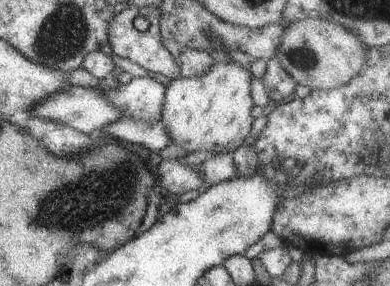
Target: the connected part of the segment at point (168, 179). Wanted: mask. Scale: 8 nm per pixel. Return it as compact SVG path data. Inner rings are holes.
M164 159L158 166L159 183L165 188L170 197L178 197L188 191L205 190L208 185L205 183L205 177L193 169L187 167L179 160Z

